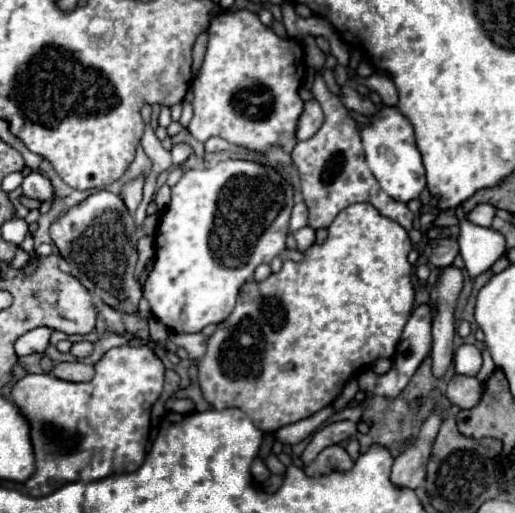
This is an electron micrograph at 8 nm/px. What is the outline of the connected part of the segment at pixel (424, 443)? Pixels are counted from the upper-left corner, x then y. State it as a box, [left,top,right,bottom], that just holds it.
[390,413,442,489]

